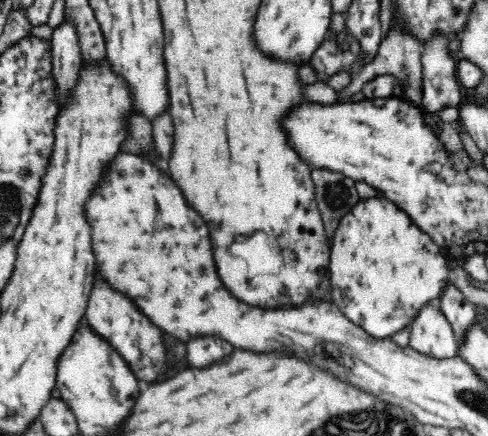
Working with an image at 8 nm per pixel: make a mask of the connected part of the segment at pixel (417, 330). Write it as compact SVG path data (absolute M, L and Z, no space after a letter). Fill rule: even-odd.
M433 302L425 304L411 322L409 346L425 356L435 359L459 356L459 339L439 305Z

